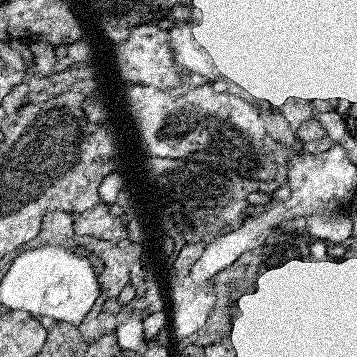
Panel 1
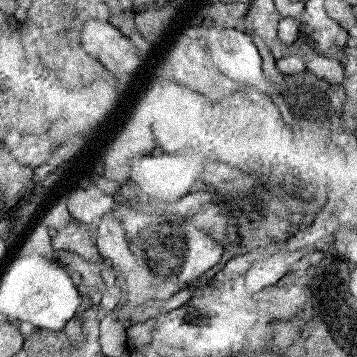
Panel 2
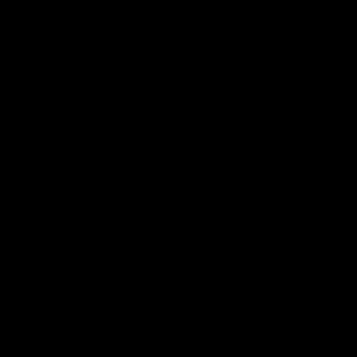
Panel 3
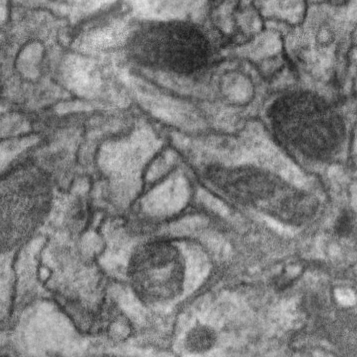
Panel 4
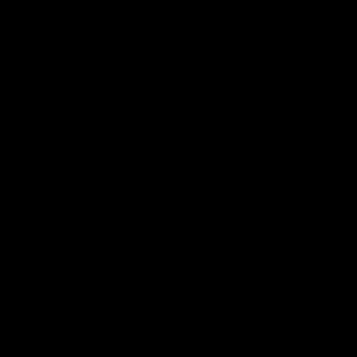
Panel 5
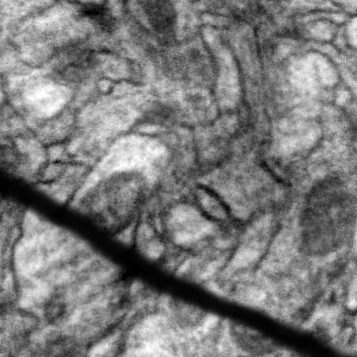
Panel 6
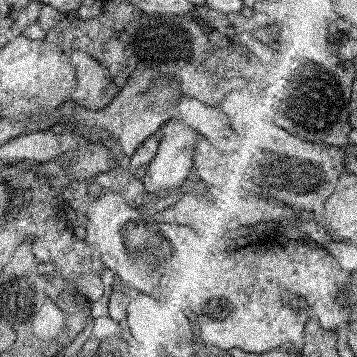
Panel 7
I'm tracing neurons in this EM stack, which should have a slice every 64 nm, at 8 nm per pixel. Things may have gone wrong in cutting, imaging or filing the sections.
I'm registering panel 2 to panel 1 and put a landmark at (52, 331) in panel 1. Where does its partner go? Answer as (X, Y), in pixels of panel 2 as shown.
(30, 337)

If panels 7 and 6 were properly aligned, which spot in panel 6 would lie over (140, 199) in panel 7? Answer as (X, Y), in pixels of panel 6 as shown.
(165, 197)

